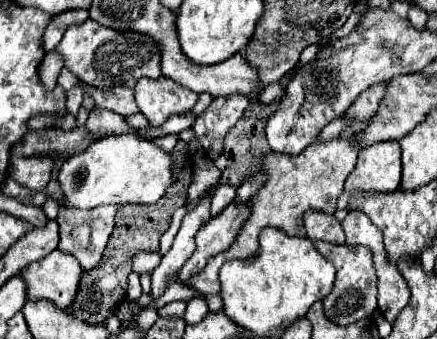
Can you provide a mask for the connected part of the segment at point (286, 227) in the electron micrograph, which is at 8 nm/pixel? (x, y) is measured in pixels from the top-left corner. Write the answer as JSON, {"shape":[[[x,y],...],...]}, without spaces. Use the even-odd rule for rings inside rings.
{"shape":[[[337,138],[331,142],[311,144],[299,156],[269,152],[269,156],[265,156],[265,162],[263,162],[263,170],[267,170],[269,182],[253,196],[251,216],[247,218],[237,240],[231,244],[229,250],[225,250],[217,256],[211,256],[207,266],[201,270],[201,274],[193,276],[189,282],[185,282],[185,286],[193,288],[205,296],[217,294],[221,290],[219,278],[217,278],[221,264],[227,260],[247,260],[247,258],[255,256],[255,252],[259,248],[257,236],[265,226],[275,226],[275,228],[287,232],[289,236],[305,236],[303,214],[307,210],[317,210],[323,214],[335,214],[337,198],[343,192],[343,184],[355,166],[357,154],[359,154],[357,144],[351,144],[349,140],[339,142]]]}

